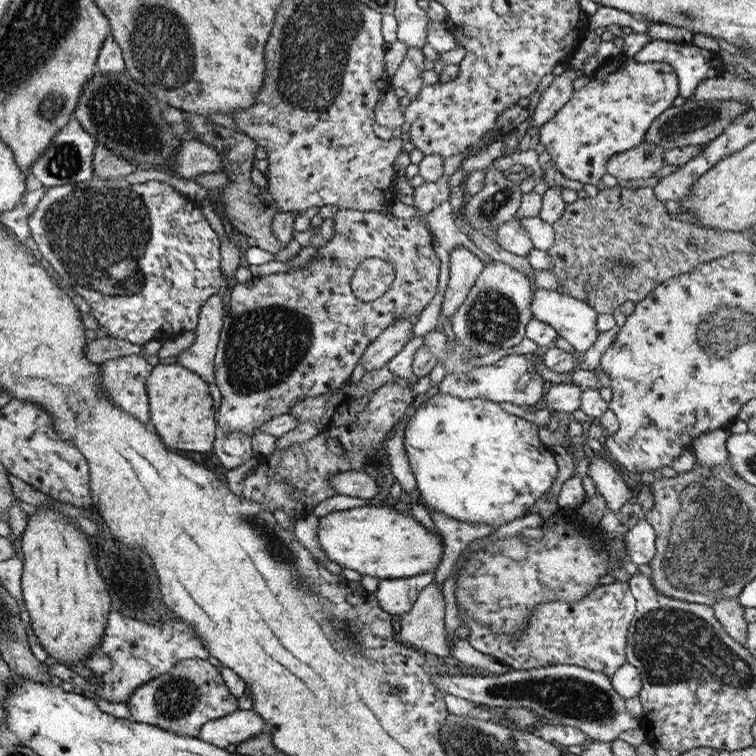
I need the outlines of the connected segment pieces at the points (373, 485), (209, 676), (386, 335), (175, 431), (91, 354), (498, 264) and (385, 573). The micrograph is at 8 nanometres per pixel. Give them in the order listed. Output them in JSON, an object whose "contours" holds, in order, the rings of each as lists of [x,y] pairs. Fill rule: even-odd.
{"contours":[[[[362,471],[339,473],[331,477],[330,483],[338,495],[358,497],[367,501],[380,493],[380,487],[383,486],[381,480],[377,480]]],[[[186,659],[177,662],[172,670],[140,685],[130,693],[126,702],[130,709],[130,720],[152,724],[178,736],[196,738],[206,722],[239,710],[238,700],[229,691],[219,669],[208,659]]],[[[406,318],[390,324],[380,336],[364,351],[358,364],[364,366],[364,372],[372,372],[388,364],[409,340],[412,340],[414,324]]],[[[178,362],[160,363],[151,370],[145,387],[148,393],[151,428],[168,449],[172,452],[183,450],[202,455],[213,451],[219,429],[208,383],[202,377]]],[[[102,336],[89,340],[88,345],[84,347],[84,356],[92,364],[101,365],[106,360],[120,358],[128,355],[141,355],[142,347],[138,344],[132,344],[126,340]]],[[[494,261],[482,269],[466,299],[454,312],[451,324],[457,341],[466,349],[486,355],[494,350],[512,348],[526,336],[525,328],[532,320],[532,284],[528,277],[502,261]]],[[[372,505],[318,518],[318,541],[330,560],[374,578],[404,579],[434,571],[444,556],[442,535],[422,526],[406,507]]]]}

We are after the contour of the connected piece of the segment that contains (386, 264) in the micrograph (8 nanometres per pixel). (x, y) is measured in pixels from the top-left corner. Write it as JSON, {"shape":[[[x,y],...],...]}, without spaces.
{"shape":[[[368,257],[360,261],[360,265],[349,284],[356,297],[363,301],[376,300],[391,287],[396,276],[394,263],[386,259]]]}

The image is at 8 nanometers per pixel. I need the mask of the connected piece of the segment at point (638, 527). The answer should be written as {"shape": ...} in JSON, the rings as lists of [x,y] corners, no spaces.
{"shape":[[[634,521],[622,541],[630,561],[637,566],[648,564],[656,554],[656,531],[645,521]]]}

